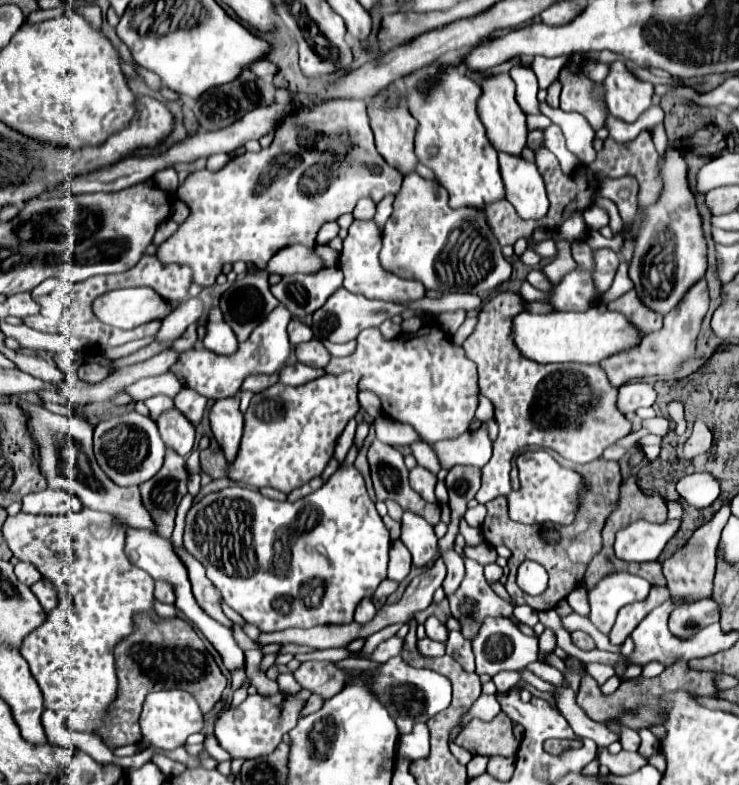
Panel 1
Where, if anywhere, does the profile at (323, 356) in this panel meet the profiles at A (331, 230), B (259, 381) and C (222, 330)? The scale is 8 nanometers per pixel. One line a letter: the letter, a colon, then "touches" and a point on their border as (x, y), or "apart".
A: apart
B: apart
C: apart

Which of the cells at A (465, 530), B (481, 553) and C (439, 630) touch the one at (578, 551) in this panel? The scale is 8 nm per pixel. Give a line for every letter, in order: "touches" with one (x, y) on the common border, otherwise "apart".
A: touches (481, 534)
B: touches (489, 544)
C: apart

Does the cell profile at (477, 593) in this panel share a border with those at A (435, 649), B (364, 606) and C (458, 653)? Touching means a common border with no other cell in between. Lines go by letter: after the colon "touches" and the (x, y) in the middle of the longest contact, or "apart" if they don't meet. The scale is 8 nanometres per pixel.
A: apart
B: apart
C: touches (464, 637)

